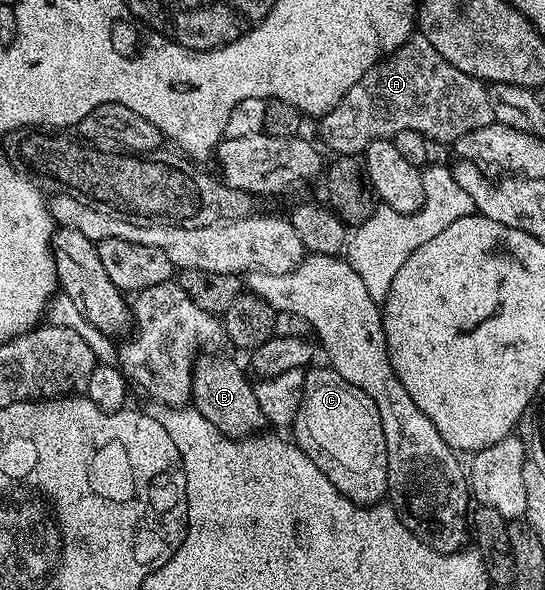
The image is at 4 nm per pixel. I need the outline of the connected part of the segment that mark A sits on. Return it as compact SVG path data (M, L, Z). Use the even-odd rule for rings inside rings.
M410 38L403 46L399 46L394 52L389 53L384 60L380 60L343 98L338 100L337 105L327 115L320 117L321 140L320 143L326 149L337 152L341 156L353 156L360 153L373 140L387 140L399 130L419 130L425 139L430 142L452 145L463 134L471 130L479 130L483 126L494 123L493 111L491 110L491 98L488 87L474 76L463 74L463 70L455 70L431 42L420 38Z

